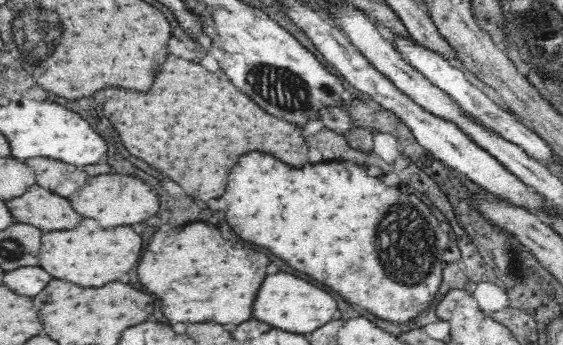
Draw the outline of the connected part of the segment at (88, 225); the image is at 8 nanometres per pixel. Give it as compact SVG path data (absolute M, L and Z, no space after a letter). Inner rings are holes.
M84 218L74 230L46 232L42 236L40 266L54 278L62 278L86 288L100 288L120 280L140 258L140 236L130 226L104 230L96 220Z

